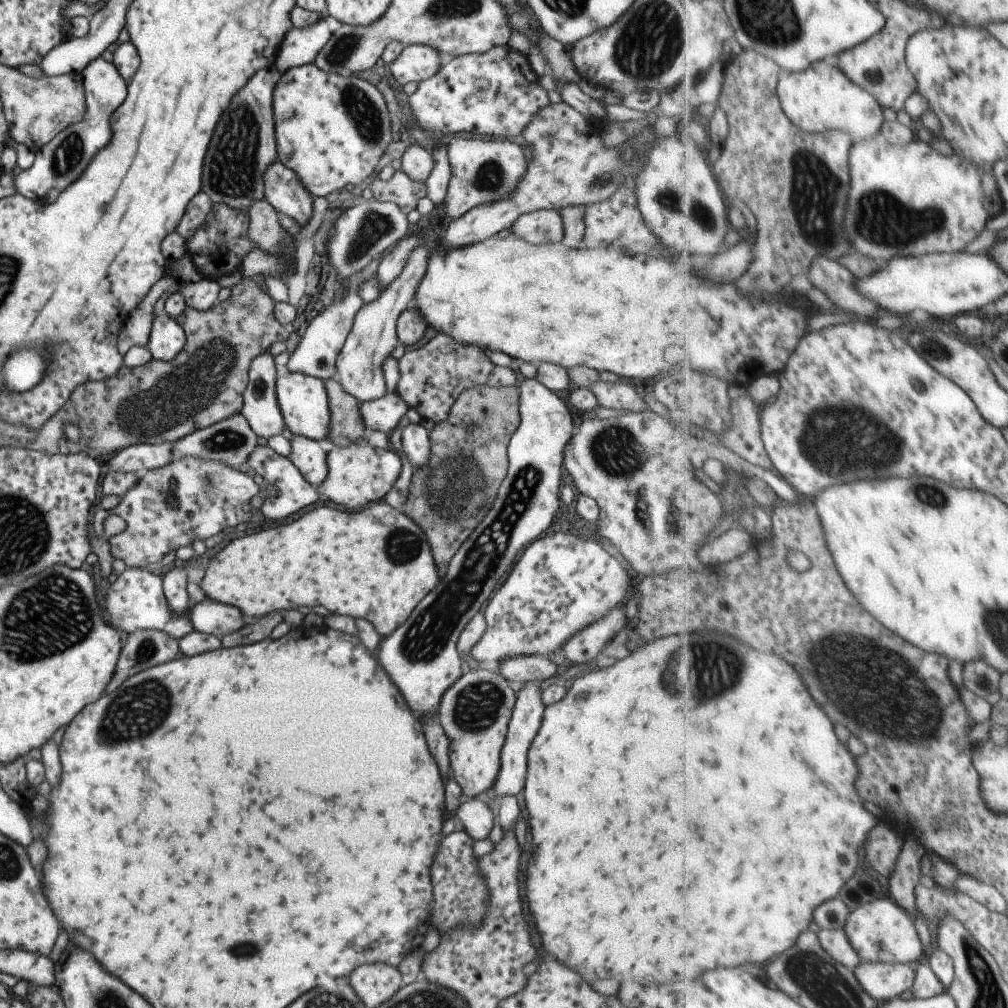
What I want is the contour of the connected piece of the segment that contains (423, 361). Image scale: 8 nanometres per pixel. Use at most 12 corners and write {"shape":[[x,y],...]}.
{"shape":[[436,333],[397,361],[395,394],[441,422],[463,390],[520,376]]}

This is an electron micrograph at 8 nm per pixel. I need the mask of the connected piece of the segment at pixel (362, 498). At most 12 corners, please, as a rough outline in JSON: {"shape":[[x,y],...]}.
{"shape":[[389,446],[326,448],[323,498],[363,508],[400,473]]}

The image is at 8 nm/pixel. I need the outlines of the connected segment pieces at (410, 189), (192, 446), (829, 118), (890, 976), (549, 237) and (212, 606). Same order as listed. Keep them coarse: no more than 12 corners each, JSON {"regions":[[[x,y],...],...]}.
{"regions":[[[400,169],[368,185],[379,202],[392,202],[404,215],[426,196],[426,184]],[[240,413],[173,441],[171,461],[246,471],[256,434]],[[835,61],[783,69],[778,95],[811,134],[858,142],[886,122],[875,95]],[[865,961],[855,973],[881,1003],[916,979],[908,963]],[[557,211],[516,218],[510,234],[534,245],[562,239]],[[201,601],[190,610],[195,631],[218,639],[245,626],[242,612]]]}

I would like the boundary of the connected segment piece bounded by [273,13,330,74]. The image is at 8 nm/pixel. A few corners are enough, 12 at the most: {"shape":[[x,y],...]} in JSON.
{"shape":[[324,18],[292,27],[279,44],[281,74],[314,62],[330,35]]}

